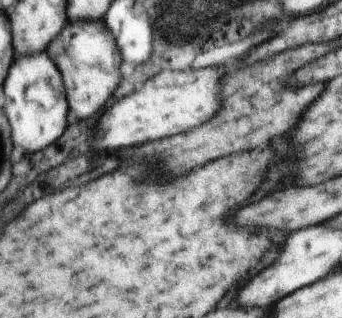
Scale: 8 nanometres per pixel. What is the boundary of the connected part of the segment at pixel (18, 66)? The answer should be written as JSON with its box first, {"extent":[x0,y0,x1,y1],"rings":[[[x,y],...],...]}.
{"extent":[1,51,67,154],"rings":[[[47,51],[19,56],[9,67],[5,82],[1,84],[3,110],[12,128],[13,148],[21,148],[27,154],[39,152],[53,144],[65,130],[67,100],[61,74],[47,56]]]}

